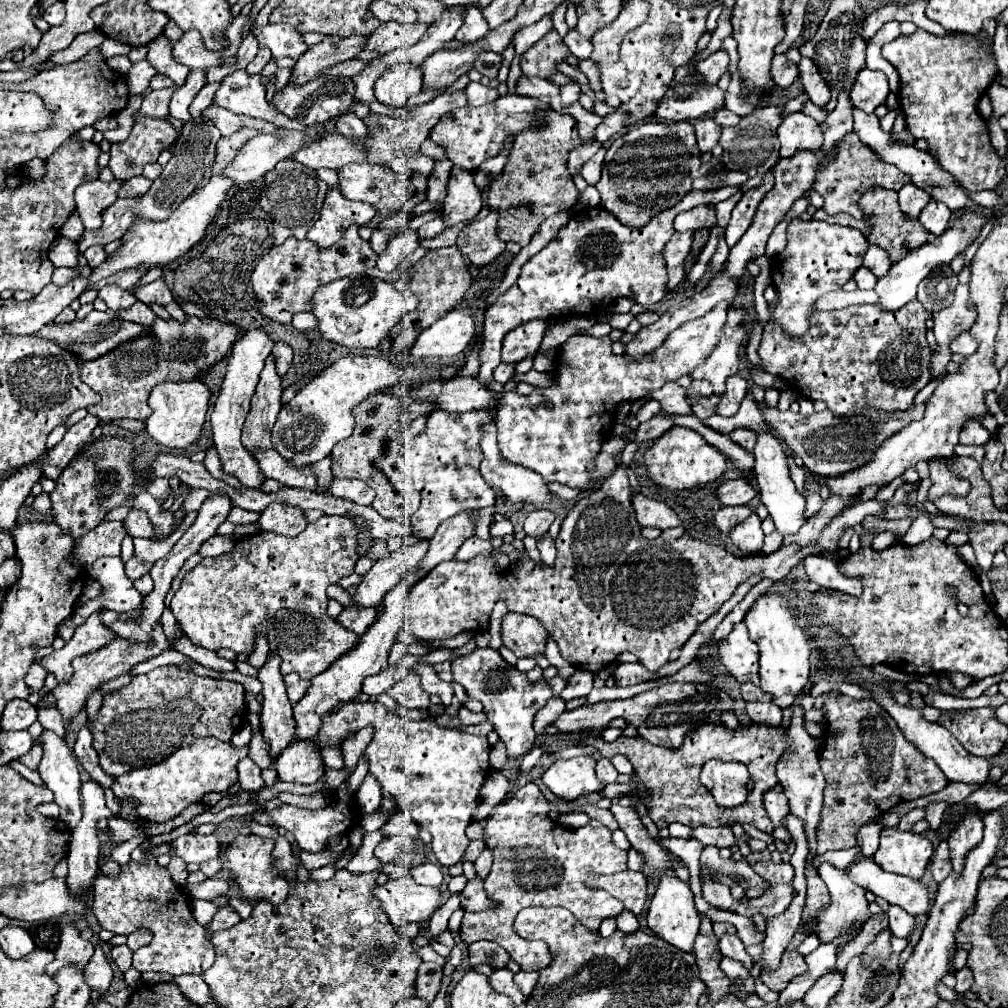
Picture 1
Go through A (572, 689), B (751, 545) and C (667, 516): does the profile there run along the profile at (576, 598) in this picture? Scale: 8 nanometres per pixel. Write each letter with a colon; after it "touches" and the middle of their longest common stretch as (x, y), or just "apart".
A: touches (586, 670)
B: touches (750, 555)
C: touches (634, 511)

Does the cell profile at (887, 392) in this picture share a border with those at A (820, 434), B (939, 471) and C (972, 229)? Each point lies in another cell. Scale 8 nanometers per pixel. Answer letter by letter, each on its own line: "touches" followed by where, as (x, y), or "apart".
A: touches (866, 406)
B: apart
C: touches (895, 309)

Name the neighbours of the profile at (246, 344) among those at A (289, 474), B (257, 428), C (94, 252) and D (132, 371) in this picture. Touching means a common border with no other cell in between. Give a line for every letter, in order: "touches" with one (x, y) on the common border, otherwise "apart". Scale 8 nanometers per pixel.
A: touches (257, 464)
B: touches (249, 405)
C: apart
D: touches (236, 340)

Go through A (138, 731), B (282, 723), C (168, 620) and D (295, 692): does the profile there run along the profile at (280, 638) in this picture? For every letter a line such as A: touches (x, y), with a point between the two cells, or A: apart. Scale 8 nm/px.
A: apart
B: touches (279, 658)
C: touches (174, 616)
D: touches (298, 675)

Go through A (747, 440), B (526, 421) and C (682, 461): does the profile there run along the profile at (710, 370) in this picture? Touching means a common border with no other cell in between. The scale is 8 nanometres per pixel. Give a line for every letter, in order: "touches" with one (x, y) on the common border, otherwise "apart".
A: apart
B: touches (717, 343)
C: apart

